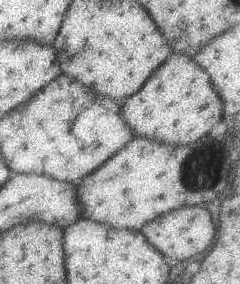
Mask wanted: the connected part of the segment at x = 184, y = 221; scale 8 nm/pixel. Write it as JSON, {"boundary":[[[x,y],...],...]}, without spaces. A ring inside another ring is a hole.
{"boundary":[[[206,206],[180,207],[145,222],[139,231],[170,263],[190,260],[190,256],[200,254],[212,242],[212,214],[206,212]]]}

